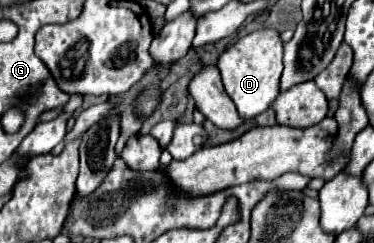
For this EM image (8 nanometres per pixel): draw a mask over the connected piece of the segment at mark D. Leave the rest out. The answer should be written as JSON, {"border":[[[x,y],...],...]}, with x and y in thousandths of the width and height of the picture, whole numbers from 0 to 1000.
{"border":[[[730,119],[676,128],[655,144],[607,210],[596,210],[596,226],[586,235],[580,276],[591,292],[602,374],[623,407],[650,498],[703,465],[746,391],[746,317],[757,292],[751,235],[757,235],[757,177],[746,160],[746,136]]]}

